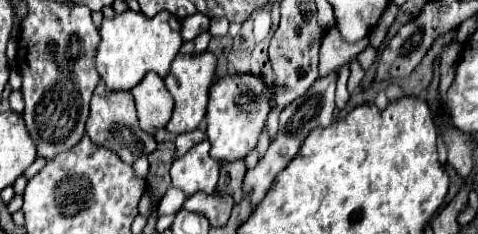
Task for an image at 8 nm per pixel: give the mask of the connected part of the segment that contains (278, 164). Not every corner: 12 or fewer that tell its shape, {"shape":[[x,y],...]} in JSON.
{"shape":[[338,72],[280,114],[278,132],[244,178],[252,208],[314,128],[332,124]]}

